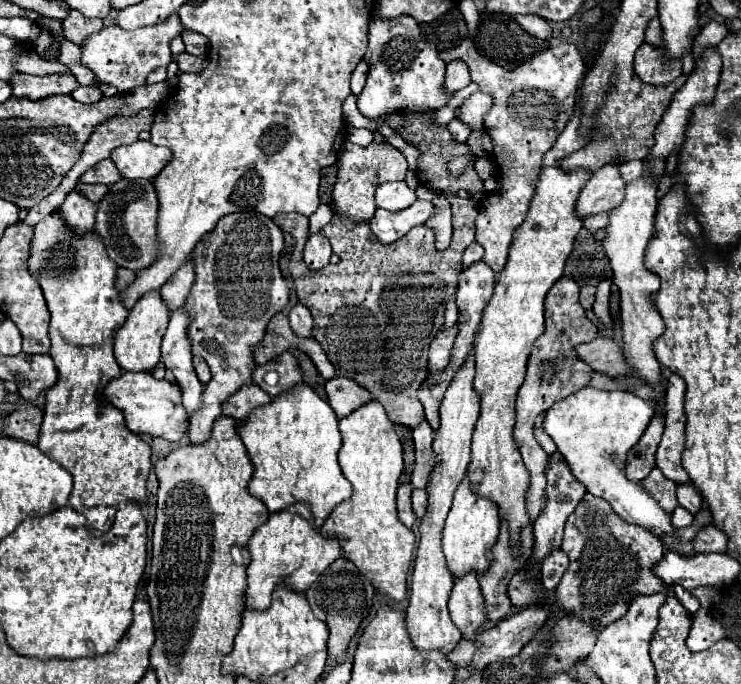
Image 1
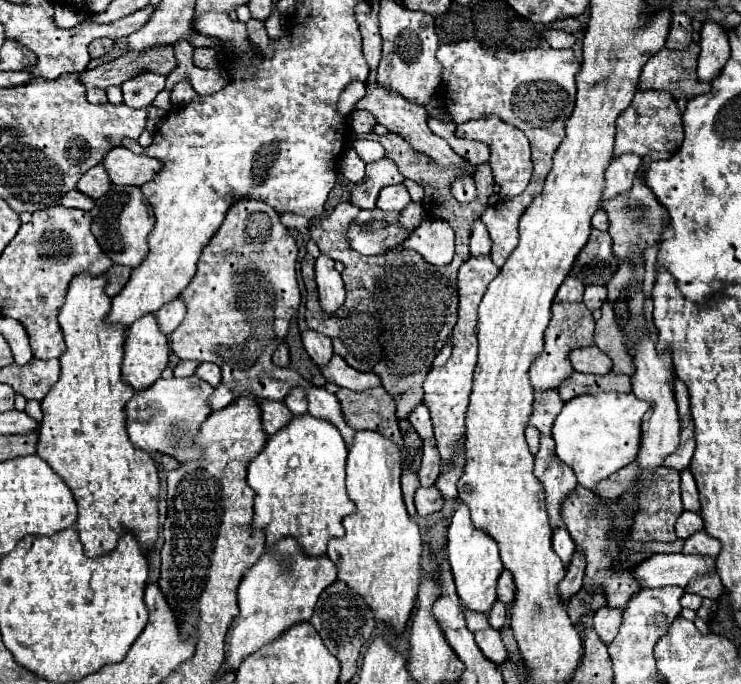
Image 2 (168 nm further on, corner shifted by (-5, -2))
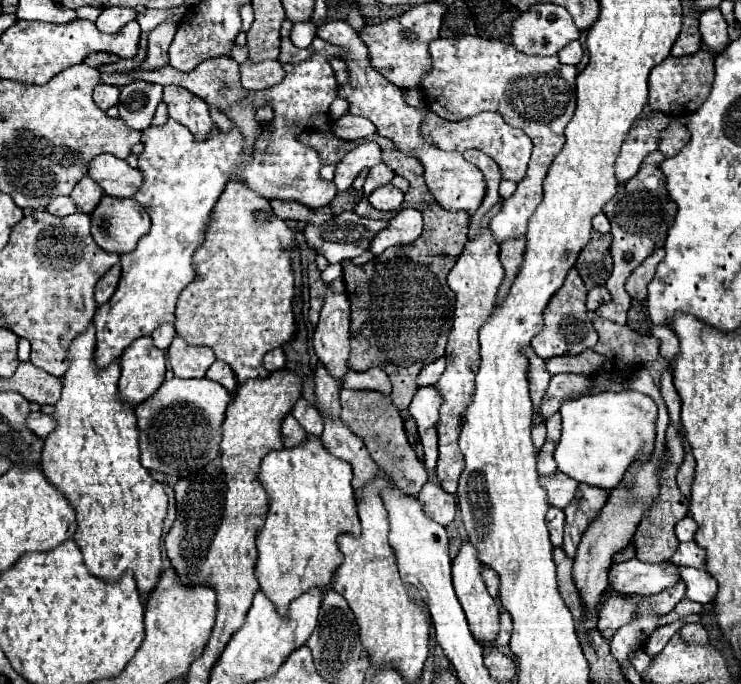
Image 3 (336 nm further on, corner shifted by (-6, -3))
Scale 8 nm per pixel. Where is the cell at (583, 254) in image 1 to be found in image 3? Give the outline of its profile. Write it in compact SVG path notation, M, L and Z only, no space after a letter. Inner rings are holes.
M591 233L591 241L587 243L587 247L579 253L579 259L575 263L583 283L587 285L587 289L605 285L611 269L613 269L613 261L609 255L609 247L611 247L611 233Z

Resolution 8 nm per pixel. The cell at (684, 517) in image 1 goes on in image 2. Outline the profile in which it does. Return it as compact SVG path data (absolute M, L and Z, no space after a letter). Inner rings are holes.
M682 512L682 516L678 518L678 522L676 522L676 536L678 538L682 538L682 540L686 540L688 536L692 536L694 532L698 532L698 530L702 530L702 526L704 526L704 522L702 522L702 518L700 518L700 514L694 514L694 512Z

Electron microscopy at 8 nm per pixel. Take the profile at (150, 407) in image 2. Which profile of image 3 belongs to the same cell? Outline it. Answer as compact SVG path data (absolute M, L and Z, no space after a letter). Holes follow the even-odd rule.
M173 377L171 381L165 381L153 397L149 397L145 403L141 403L135 409L141 465L149 471L159 471L165 475L177 473L185 477L191 471L211 463L219 455L219 443L223 435L221 423L225 419L229 403L231 403L229 391L205 377L203 379ZM165 411L175 411L175 413L165 413Z

